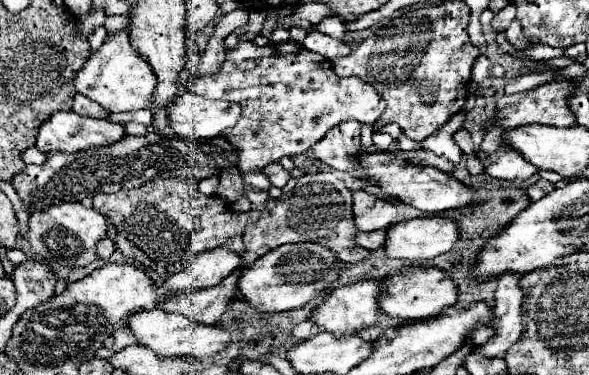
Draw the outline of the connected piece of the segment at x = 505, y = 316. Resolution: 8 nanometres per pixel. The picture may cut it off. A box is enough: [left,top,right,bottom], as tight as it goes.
[481,273,523,357]

